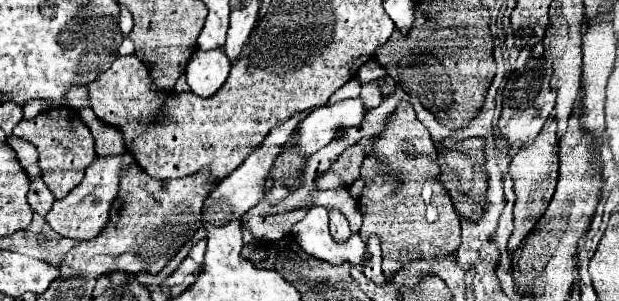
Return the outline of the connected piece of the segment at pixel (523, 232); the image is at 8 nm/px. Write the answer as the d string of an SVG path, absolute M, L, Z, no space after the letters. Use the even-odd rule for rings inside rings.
M547 121L541 129L541 133L537 135L537 139L529 145L525 145L513 159L509 165L509 175L515 183L515 207L513 207L513 233L509 237L507 243L507 251L515 251L521 241L533 231L535 223L543 217L543 211L547 209L553 191L555 191L555 183L557 183L557 171L559 171L559 159L557 159L557 137L555 137L555 121Z

